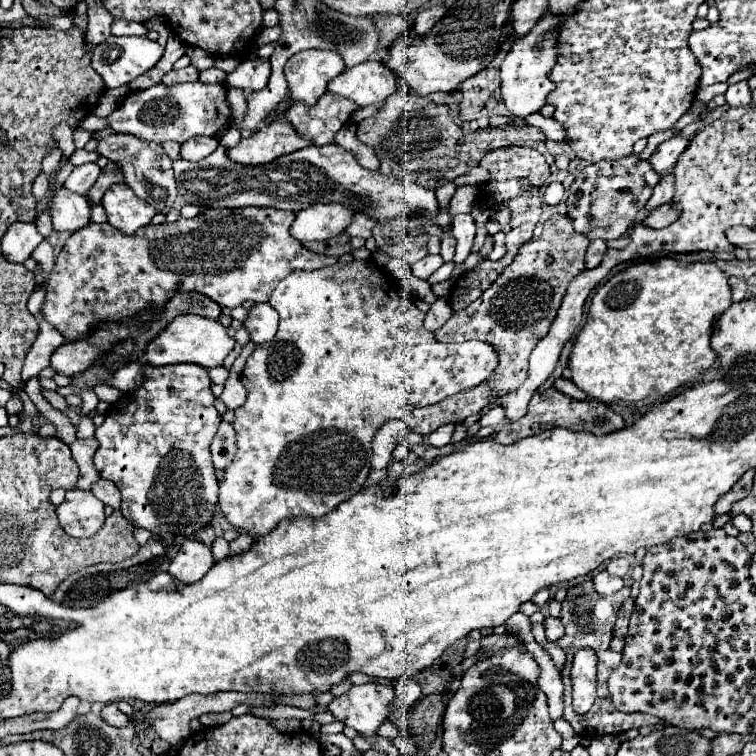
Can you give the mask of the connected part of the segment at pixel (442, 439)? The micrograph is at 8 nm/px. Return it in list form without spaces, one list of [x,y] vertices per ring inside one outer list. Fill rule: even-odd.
[[[442,425],[440,429],[436,429],[436,433],[430,433],[426,443],[432,445],[432,447],[444,447],[450,443],[450,437],[452,437],[452,431],[454,431],[454,425]]]

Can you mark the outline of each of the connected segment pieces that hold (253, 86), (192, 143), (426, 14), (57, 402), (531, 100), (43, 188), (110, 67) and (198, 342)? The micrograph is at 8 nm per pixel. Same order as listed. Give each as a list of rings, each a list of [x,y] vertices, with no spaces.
[[[244,59],[232,73],[228,73],[224,85],[248,91],[260,91],[268,85],[270,65],[264,59]]]
[[[192,137],[182,145],[180,157],[188,159],[188,161],[200,161],[206,155],[210,155],[216,147],[218,147],[216,137]]]
[[[438,5],[438,7],[432,7],[432,9],[422,9],[416,17],[416,25],[414,25],[414,33],[418,37],[424,37],[432,27],[434,23],[444,15],[444,5]]]
[[[42,389],[42,395],[48,399],[48,403],[50,403],[54,409],[58,409],[58,411],[62,411],[62,413],[68,411],[68,401],[66,401],[64,397],[60,397],[56,391],[44,391],[44,389]]]
[[[546,11],[530,33],[526,33],[522,39],[514,41],[512,49],[508,51],[508,55],[500,67],[500,71],[502,71],[502,99],[504,99],[506,109],[516,117],[528,117],[530,113],[540,111],[546,105],[548,93],[556,87],[548,79],[548,71],[556,63],[556,51],[554,51],[556,37],[546,35],[556,25],[558,25],[558,19],[550,11]]]
[[[40,175],[40,177],[34,181],[34,197],[36,197],[38,203],[46,197],[46,193],[48,193],[48,185],[50,185],[50,181],[48,181],[46,175]]]
[[[108,37],[104,43],[100,43],[94,49],[92,67],[102,75],[106,89],[116,89],[144,75],[160,61],[162,55],[164,55],[164,47],[158,41],[152,41],[148,37]]]
[[[180,315],[174,317],[170,325],[166,325],[158,337],[154,337],[146,347],[146,361],[152,367],[172,365],[172,363],[196,363],[202,367],[222,365],[226,355],[234,349],[234,339],[228,337],[226,329],[216,319],[204,319],[200,315]]]

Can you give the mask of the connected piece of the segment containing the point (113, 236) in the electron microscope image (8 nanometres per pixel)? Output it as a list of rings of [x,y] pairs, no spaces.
[[[238,207],[238,209],[206,209],[202,211],[200,215],[196,215],[194,219],[178,219],[174,223],[160,223],[160,225],[146,225],[144,229],[138,229],[134,235],[122,235],[120,231],[112,229],[112,225],[108,223],[88,223],[84,229],[72,233],[64,245],[64,249],[60,251],[58,259],[56,259],[56,265],[50,273],[50,281],[48,281],[48,293],[46,293],[46,303],[44,303],[44,315],[46,319],[64,335],[66,341],[74,341],[74,339],[80,339],[84,337],[96,321],[124,321],[128,317],[132,317],[134,313],[138,313],[140,309],[146,307],[146,303],[150,305],[164,305],[176,291],[198,291],[198,293],[204,293],[208,295],[212,301],[216,301],[218,305],[222,307],[238,307],[242,305],[244,301],[252,301],[252,303],[260,303],[260,301],[268,301],[270,293],[274,291],[274,287],[286,277],[290,275],[292,271],[296,269],[306,269],[306,271],[314,271],[314,269],[320,269],[320,267],[326,267],[326,265],[332,265],[336,263],[338,259],[336,257],[326,257],[326,255],[318,255],[314,251],[308,251],[300,241],[296,241],[292,235],[290,235],[290,225],[294,221],[294,213],[292,211],[282,211],[282,209],[274,209],[274,207]]]

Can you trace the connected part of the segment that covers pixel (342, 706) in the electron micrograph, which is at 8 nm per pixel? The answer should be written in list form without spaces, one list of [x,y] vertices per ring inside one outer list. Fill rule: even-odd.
[[[380,683],[352,685],[340,697],[334,697],[330,711],[342,723],[348,721],[360,735],[374,735],[380,723],[390,715],[390,701],[394,699],[394,687]]]

